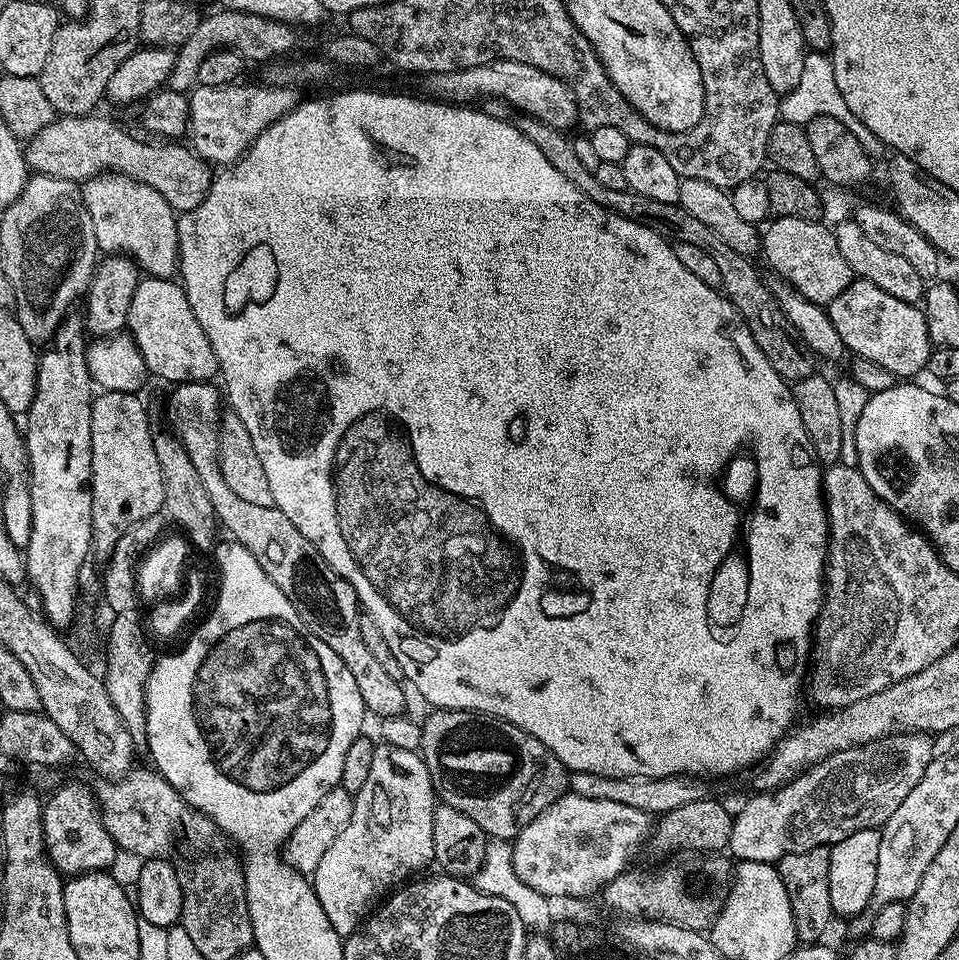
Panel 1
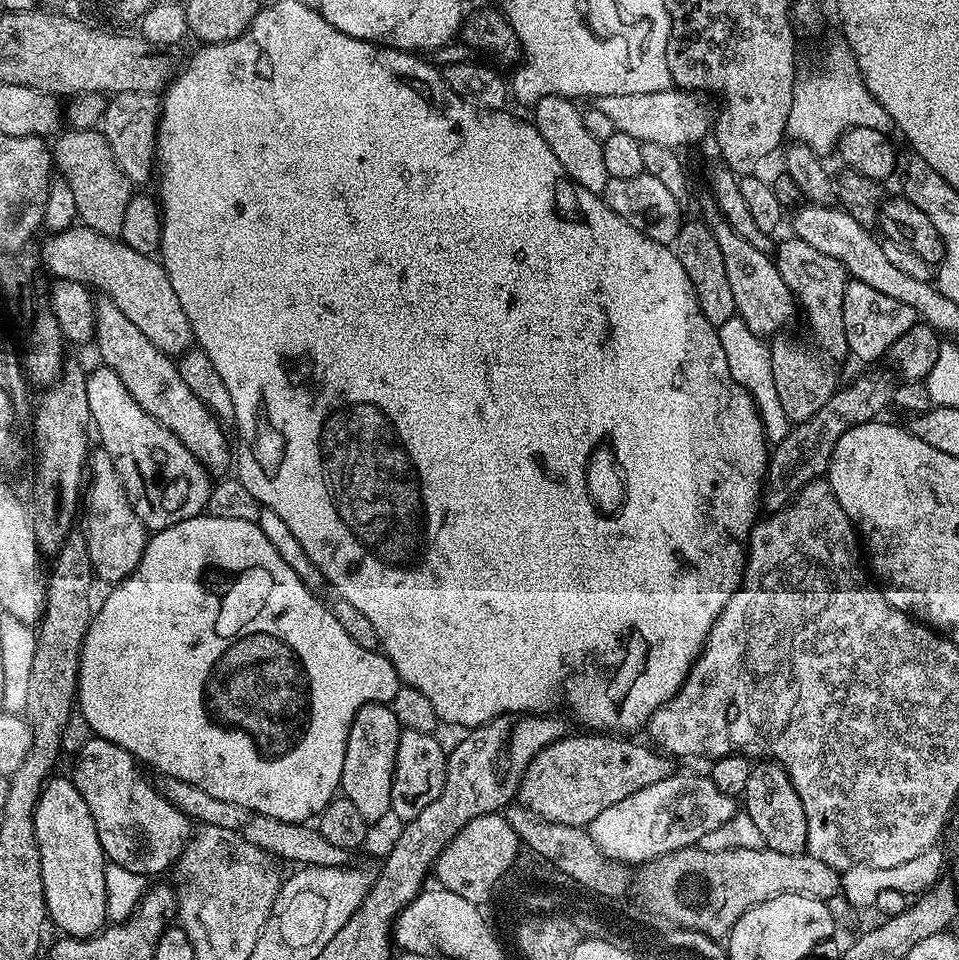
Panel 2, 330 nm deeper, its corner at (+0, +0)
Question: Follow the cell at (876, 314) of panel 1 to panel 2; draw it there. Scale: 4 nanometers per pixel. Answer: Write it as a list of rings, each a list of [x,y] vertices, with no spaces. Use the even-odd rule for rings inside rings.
[[[849,279],[842,298],[842,322],[846,326],[849,353],[860,360],[876,360],[879,356],[880,359],[887,357],[890,346],[894,346],[910,326],[918,323],[918,317],[906,302],[898,302],[898,298],[890,298],[890,294],[866,286],[866,282]]]

